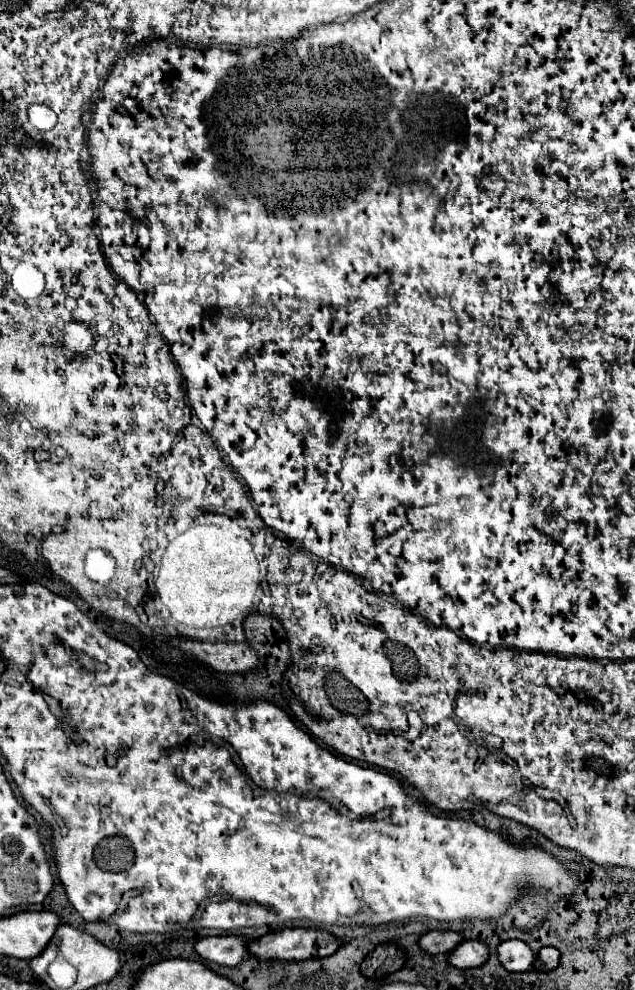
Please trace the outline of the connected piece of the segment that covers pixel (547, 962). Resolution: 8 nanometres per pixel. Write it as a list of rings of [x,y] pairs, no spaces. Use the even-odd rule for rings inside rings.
[[[543,947],[539,951],[539,959],[535,961],[535,969],[539,965],[539,971],[553,971],[559,965],[561,953],[555,947]]]

